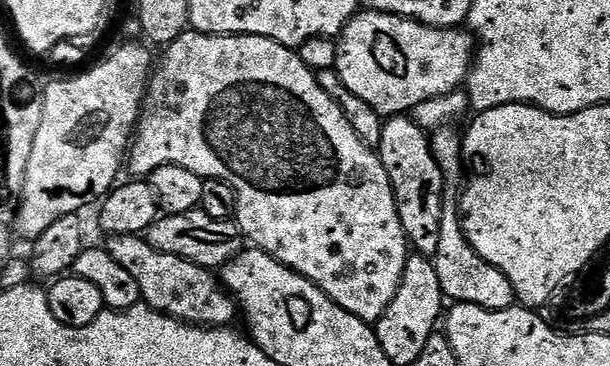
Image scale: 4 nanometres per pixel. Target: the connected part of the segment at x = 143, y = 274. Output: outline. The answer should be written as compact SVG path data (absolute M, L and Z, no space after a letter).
M141 235L110 236L107 241L104 244L106 252L112 254L112 258L116 258L116 262L120 262L124 270L128 270L128 274L132 274L148 307L164 313L165 316L171 316L173 320L181 320L183 324L196 324L203 328L224 328L233 325L234 319L239 319L240 309L234 303L234 297L222 287L219 277L211 269L201 268L196 262L188 262L176 254L164 254Z

